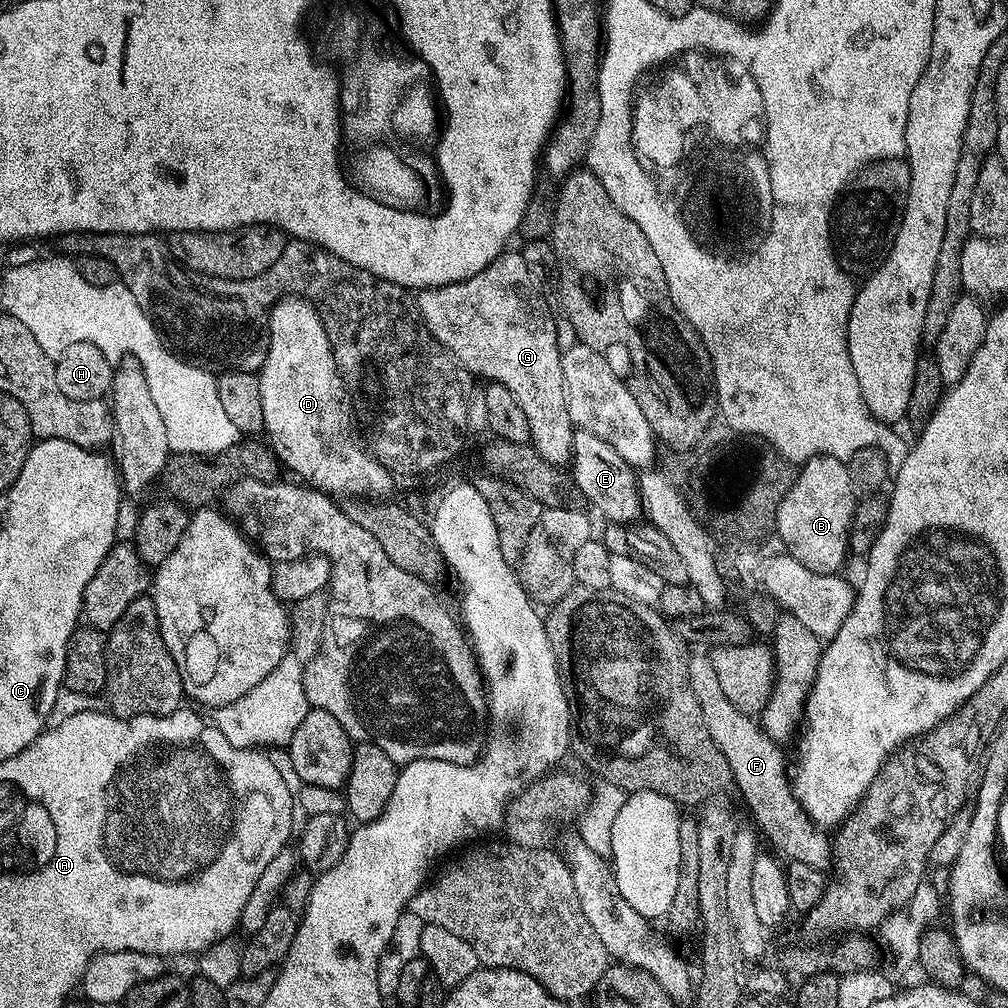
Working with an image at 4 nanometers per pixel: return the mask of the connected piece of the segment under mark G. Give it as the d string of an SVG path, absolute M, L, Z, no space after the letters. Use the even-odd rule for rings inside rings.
M505 250L486 270L474 278L446 286L423 289L415 297L416 308L424 325L436 341L448 351L466 371L481 381L501 384L518 398L518 406L526 410L530 422L530 443L546 458L546 462L564 466L572 459L572 433L574 425L566 410L566 390L562 382L562 362L557 345L555 322L557 317L548 309L532 281L533 269L528 267L519 251Z

